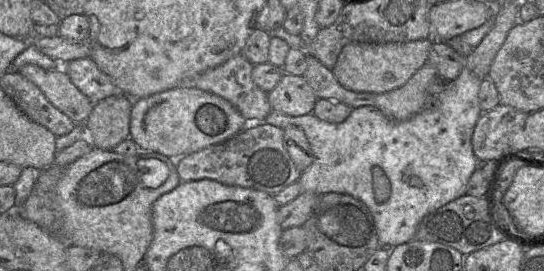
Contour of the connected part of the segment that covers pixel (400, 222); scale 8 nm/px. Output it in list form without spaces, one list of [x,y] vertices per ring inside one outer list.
[[[464,58],[463,69],[459,76],[450,81],[444,91],[438,93],[437,95],[431,96],[431,104],[429,104],[421,112],[414,115],[412,118],[403,122],[389,120],[381,111],[372,106],[354,108],[346,120],[336,124],[320,120],[312,113],[301,116],[289,116],[279,112],[271,112],[264,122],[281,129],[285,129],[288,126],[295,126],[302,129],[314,156],[312,164],[306,170],[301,172],[297,181],[302,186],[303,190],[306,192],[312,192],[316,195],[325,193],[347,194],[363,202],[368,207],[374,218],[380,247],[393,248],[397,245],[412,241],[415,237],[419,223],[427,214],[466,194],[468,181],[473,172],[477,169],[478,159],[474,155],[471,138],[476,123],[483,114],[483,111],[479,106],[478,98],[481,82],[482,80],[476,78],[476,75],[465,65]]]

